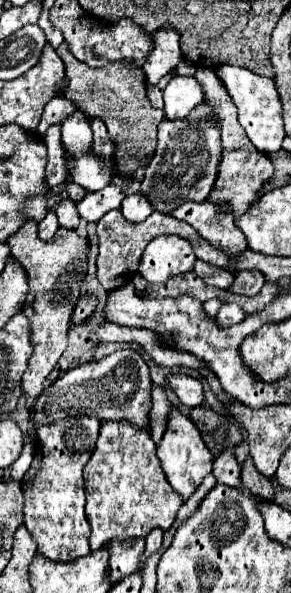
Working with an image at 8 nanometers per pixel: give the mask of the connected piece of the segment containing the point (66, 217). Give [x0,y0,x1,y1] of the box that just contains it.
[52,200,80,228]

